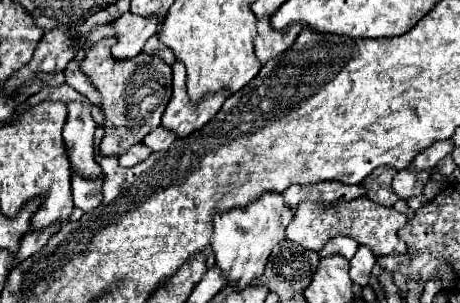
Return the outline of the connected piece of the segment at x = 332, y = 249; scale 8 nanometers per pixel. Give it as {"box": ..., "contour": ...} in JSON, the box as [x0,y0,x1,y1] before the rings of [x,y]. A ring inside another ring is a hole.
{"box":[319,236,359,260],"contour":[[[335,236],[335,238],[331,238],[331,240],[325,244],[325,248],[319,252],[319,258],[339,254],[339,256],[351,260],[351,258],[355,256],[357,248],[359,248],[359,244],[357,244],[355,240],[351,240],[351,238],[347,238],[347,236]]]}

